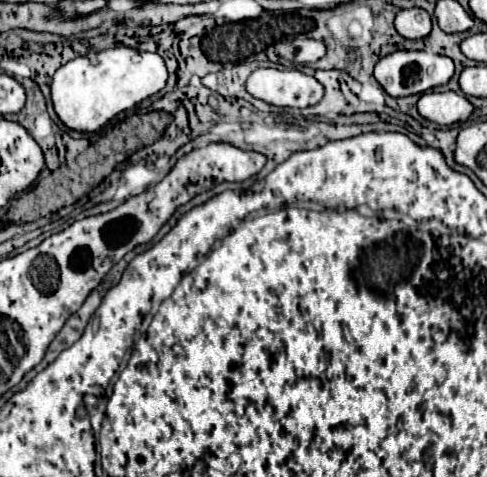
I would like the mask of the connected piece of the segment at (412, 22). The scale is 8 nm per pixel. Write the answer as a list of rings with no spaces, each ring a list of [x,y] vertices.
[[[410,8],[410,10],[400,10],[396,14],[394,26],[396,26],[400,36],[404,36],[408,40],[422,40],[430,34],[432,20],[430,20],[426,10]]]

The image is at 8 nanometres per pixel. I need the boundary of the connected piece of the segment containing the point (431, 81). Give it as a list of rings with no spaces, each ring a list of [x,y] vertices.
[[[400,50],[384,56],[376,68],[374,78],[380,82],[380,86],[390,96],[412,96],[412,94],[424,94],[436,86],[444,86],[454,74],[454,62],[446,56],[424,52],[424,50]]]

